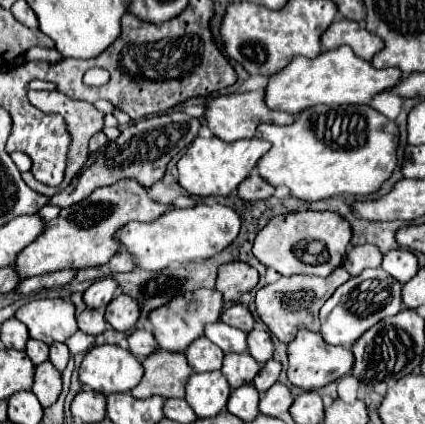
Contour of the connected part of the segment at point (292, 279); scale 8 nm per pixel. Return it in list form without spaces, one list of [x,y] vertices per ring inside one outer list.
[[[344,268],[334,270],[326,278],[318,278],[318,276],[288,276],[288,278],[280,278],[278,282],[268,284],[268,286],[264,286],[264,288],[260,288],[256,292],[256,312],[262,318],[262,322],[270,328],[270,332],[278,340],[288,344],[288,342],[292,342],[296,338],[296,332],[302,330],[302,328],[312,330],[312,332],[320,330],[318,312],[320,312],[322,304],[348,278],[350,278],[350,274]]]

